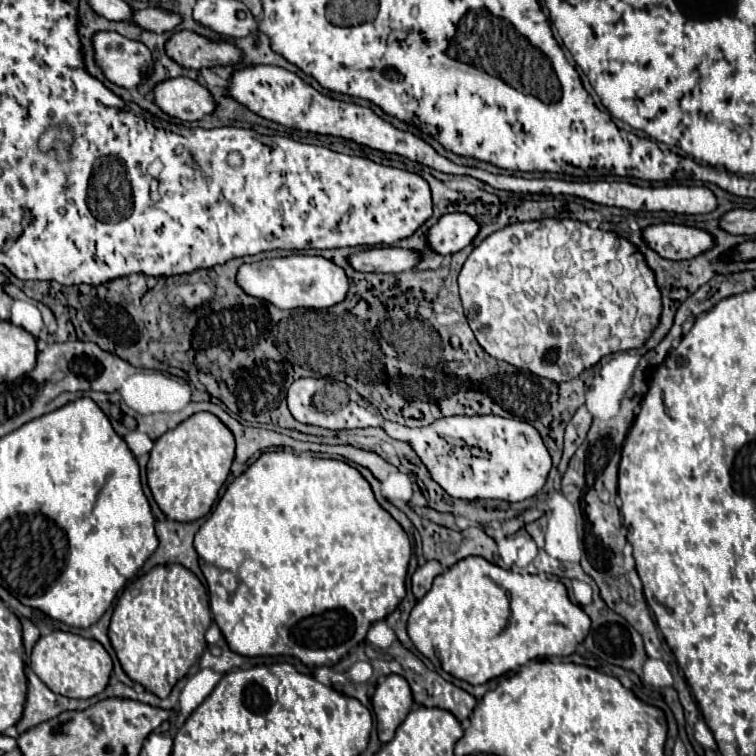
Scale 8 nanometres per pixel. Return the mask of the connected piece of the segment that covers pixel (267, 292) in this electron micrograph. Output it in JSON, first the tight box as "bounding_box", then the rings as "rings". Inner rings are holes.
{"bounding_box":[238,254,350,310],"rings":[[[300,254],[244,264],[238,270],[238,284],[246,294],[268,300],[282,310],[330,308],[344,302],[350,288],[350,280],[340,266],[322,256],[300,256]]]}

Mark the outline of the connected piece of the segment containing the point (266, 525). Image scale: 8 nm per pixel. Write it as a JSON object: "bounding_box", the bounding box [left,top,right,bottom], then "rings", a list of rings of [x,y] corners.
{"bounding_box":[194,450,410,666],"rings":[[[274,450],[264,452],[242,476],[238,476],[220,498],[218,506],[210,514],[210,518],[196,532],[194,548],[200,556],[200,568],[208,582],[210,592],[210,608],[214,612],[214,620],[220,626],[230,650],[242,656],[296,656],[306,666],[334,666],[338,664],[354,646],[358,646],[368,628],[384,620],[390,612],[396,610],[400,600],[406,594],[406,570],[410,560],[410,540],[404,528],[376,502],[374,492],[368,480],[348,462],[320,458],[312,453],[292,452],[292,450]]]}

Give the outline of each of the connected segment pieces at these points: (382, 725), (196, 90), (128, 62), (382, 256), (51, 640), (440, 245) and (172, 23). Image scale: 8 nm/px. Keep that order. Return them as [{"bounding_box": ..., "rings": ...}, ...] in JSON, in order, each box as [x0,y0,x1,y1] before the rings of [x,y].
[{"bounding_box":[372,674,412,742],"rings":[[[390,674],[378,684],[372,696],[372,708],[376,714],[376,728],[380,740],[384,742],[392,740],[396,728],[410,712],[410,706],[412,706],[412,692],[402,676]]]},{"bounding_box":[156,78,218,120],"rings":[[[172,78],[156,86],[156,104],[180,120],[202,120],[216,112],[218,104],[210,90],[192,78]]]},{"bounding_box":[94,32,152,88],"rings":[[[98,32],[94,50],[106,78],[122,88],[138,88],[144,82],[144,68],[152,68],[152,52],[118,32]]]},{"bounding_box":[350,248,422,272],"rings":[[[372,248],[350,256],[350,264],[360,272],[406,272],[420,264],[422,254],[404,248]]]},{"bounding_box":[30,630,112,698],"rings":[[[54,630],[48,636],[42,636],[34,644],[30,660],[32,670],[46,686],[52,692],[68,698],[90,698],[100,694],[106,688],[108,678],[112,674],[112,658],[100,642],[62,630]]]},{"bounding_box":[428,212,480,254],"rings":[[[454,212],[446,214],[438,220],[436,226],[428,230],[428,242],[430,246],[440,254],[454,254],[466,248],[480,232],[480,226],[472,216]]]},{"bounding_box":[132,8,182,34],"rings":[[[146,8],[146,10],[136,10],[132,20],[138,26],[146,28],[146,30],[162,34],[162,32],[174,30],[182,22],[182,16],[180,14],[172,14],[172,12],[164,10],[164,8]]]}]

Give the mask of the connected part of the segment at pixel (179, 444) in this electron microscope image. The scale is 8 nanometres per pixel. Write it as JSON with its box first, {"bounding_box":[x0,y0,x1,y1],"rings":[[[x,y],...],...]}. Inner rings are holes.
{"bounding_box":[146,412,234,522],"rings":[[[198,412],[198,414],[190,416],[188,420],[184,420],[182,424],[178,424],[174,430],[168,430],[164,436],[160,436],[154,442],[154,448],[150,452],[150,462],[148,462],[148,474],[146,474],[148,486],[152,490],[154,500],[158,502],[160,510],[170,520],[192,522],[192,520],[206,516],[212,510],[212,506],[218,498],[218,490],[222,488],[222,484],[226,482],[226,478],[230,474],[232,460],[234,460],[232,432],[228,432],[228,428],[224,428],[224,424],[220,424],[220,420],[216,420],[214,414]]]}

